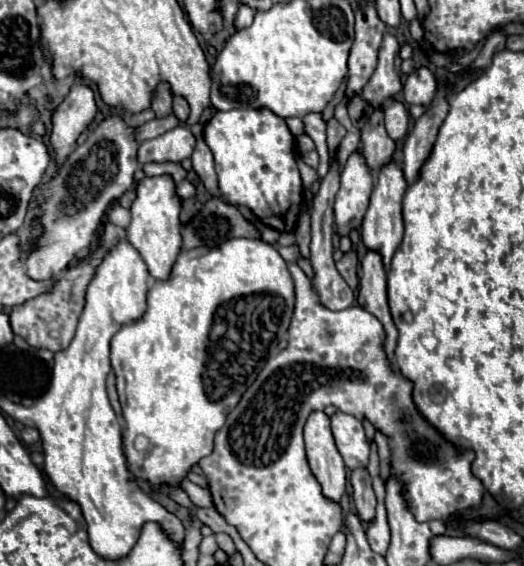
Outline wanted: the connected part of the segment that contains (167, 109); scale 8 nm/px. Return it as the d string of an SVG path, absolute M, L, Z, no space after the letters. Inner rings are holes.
M161 82L157 88L155 88L155 92L153 92L153 98L151 98L151 108L155 110L155 114L157 116L165 116L165 114L171 114L171 98L173 98L173 94L171 94L173 90L171 90L171 84L169 82Z

